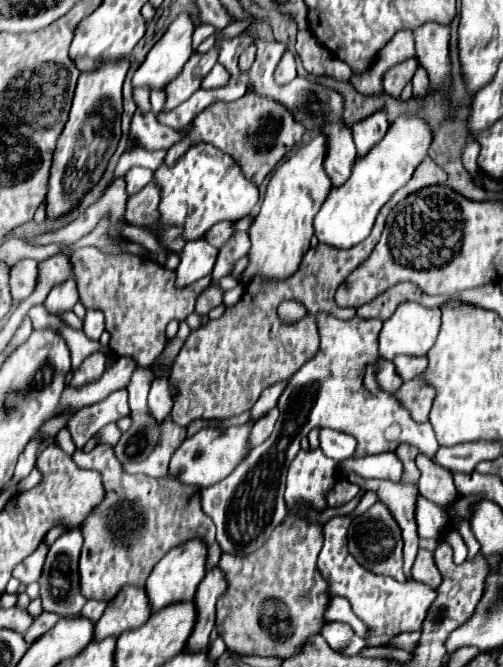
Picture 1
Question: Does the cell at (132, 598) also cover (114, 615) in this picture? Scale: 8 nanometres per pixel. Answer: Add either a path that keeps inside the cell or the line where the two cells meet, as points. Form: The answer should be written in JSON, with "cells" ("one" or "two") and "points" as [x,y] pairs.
{"cells":"one","points":[[124,607]]}

